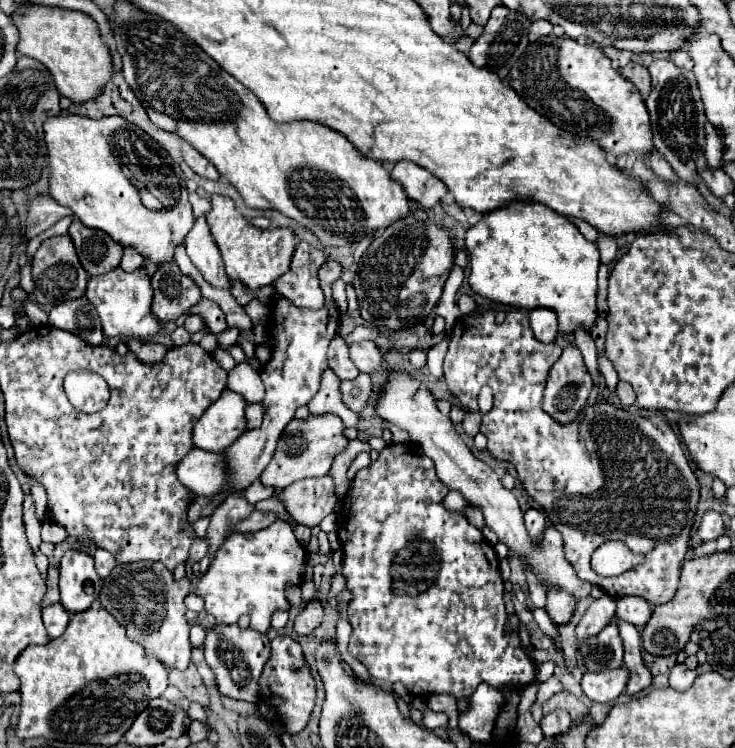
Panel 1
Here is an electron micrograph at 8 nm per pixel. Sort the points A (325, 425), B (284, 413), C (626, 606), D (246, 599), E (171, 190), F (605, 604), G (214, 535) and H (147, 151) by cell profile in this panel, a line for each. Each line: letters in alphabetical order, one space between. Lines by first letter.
A
B
C
D
E H
F
G

